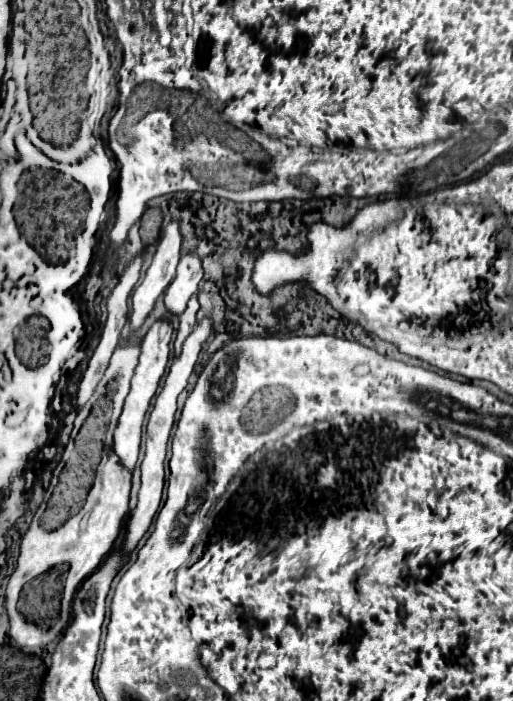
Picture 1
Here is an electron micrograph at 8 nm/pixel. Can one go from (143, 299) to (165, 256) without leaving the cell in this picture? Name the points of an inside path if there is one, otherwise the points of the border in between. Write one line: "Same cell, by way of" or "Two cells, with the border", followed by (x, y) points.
Same cell, by way of (153, 278)

